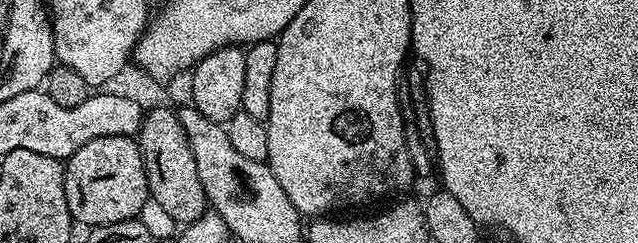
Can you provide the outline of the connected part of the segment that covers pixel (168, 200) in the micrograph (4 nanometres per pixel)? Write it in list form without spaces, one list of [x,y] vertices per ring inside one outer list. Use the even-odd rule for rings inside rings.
[[[155,108],[146,113],[139,128],[139,149],[145,162],[147,190],[150,199],[156,200],[168,212],[176,225],[191,224],[201,218],[209,208],[205,186],[197,174],[197,161],[193,158],[193,146],[185,138],[185,126],[181,126],[178,111],[171,108]]]

